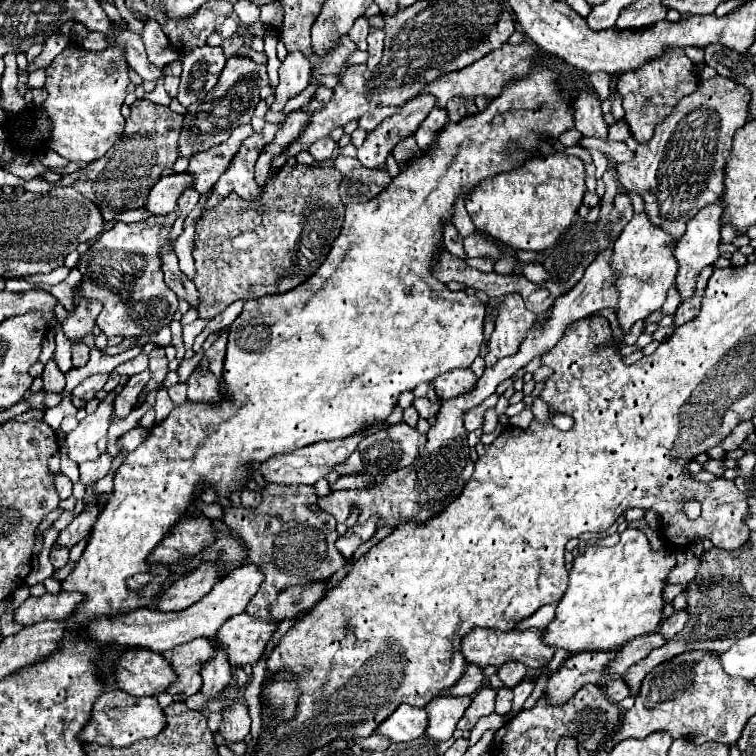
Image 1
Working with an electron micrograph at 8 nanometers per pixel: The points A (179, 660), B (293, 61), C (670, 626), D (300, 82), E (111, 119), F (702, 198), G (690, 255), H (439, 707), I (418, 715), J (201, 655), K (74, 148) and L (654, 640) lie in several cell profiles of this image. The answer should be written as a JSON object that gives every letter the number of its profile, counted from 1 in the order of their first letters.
{"A":1,"B":2,"C":3,"D":2,"E":4,"F":5,"G":6,"H":7,"I":8,"J":1,"K":4,"L":9}

